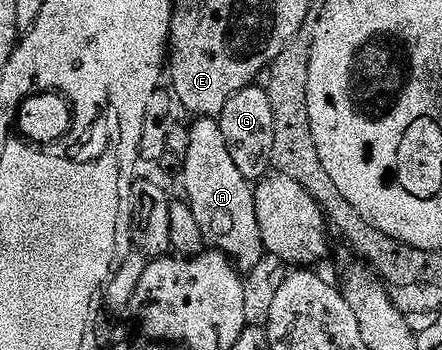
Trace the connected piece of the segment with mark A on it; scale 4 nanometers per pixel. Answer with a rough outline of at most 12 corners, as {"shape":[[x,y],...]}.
{"shape":[[198,117],[182,179],[203,240],[239,272],[264,258],[255,188],[217,118]]}

